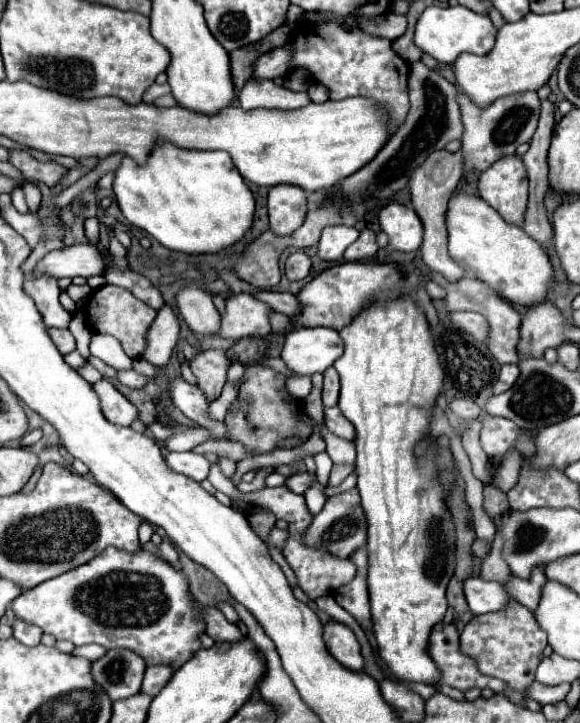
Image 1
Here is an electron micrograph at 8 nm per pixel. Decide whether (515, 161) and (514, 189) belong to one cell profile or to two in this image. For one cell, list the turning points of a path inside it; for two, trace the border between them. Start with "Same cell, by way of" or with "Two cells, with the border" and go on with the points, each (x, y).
Same cell, by way of (519, 172)

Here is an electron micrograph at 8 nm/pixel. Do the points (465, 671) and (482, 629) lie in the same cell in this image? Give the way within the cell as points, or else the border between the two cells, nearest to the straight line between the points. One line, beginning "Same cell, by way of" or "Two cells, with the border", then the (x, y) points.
Two cells, with the border (460, 632), (460, 652), (474, 659), (480, 674), (498, 679), (503, 682), (503, 685), (507, 686), (507, 689), (519, 692), (523, 696), (525, 707)

